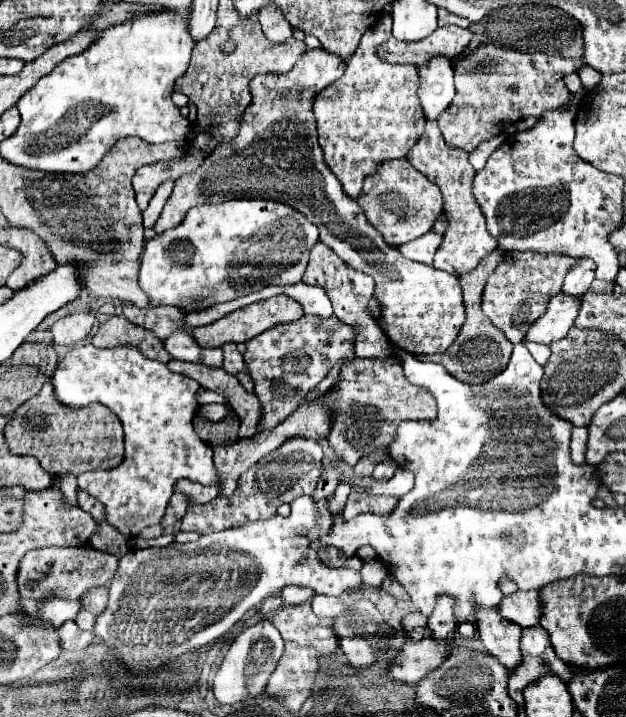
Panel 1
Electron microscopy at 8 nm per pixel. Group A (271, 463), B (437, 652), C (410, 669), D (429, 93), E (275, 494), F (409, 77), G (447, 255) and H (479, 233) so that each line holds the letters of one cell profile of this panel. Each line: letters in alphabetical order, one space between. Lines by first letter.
A E
B C
D
F
G H

